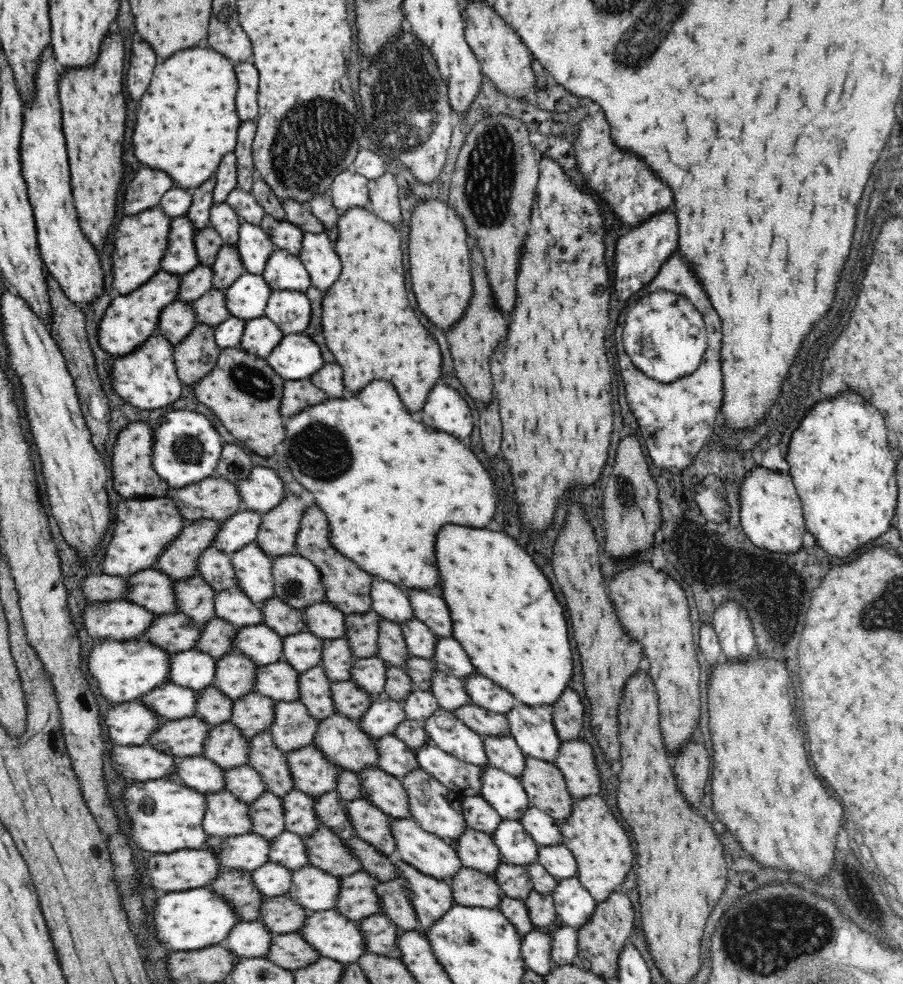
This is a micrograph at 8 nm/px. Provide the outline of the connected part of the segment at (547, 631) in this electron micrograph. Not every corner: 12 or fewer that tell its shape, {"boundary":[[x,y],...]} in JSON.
{"boundary":[[444,526],[439,596],[528,706],[572,682],[564,608],[502,532]]}

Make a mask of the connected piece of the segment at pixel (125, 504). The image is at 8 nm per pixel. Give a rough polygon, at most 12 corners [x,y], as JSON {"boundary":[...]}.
{"boundary":[[120,500],[98,570],[152,569],[187,520],[173,500]]}

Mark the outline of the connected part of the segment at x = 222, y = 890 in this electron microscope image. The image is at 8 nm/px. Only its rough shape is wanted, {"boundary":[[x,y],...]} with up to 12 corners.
{"boundary":[[230,869],[209,888],[234,907],[241,921],[260,918],[266,897],[252,873]]}

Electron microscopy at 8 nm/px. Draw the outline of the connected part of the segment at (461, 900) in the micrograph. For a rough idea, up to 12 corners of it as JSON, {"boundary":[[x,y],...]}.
{"boundary":[[463,868],[450,880],[456,904],[499,909],[492,875]]}

